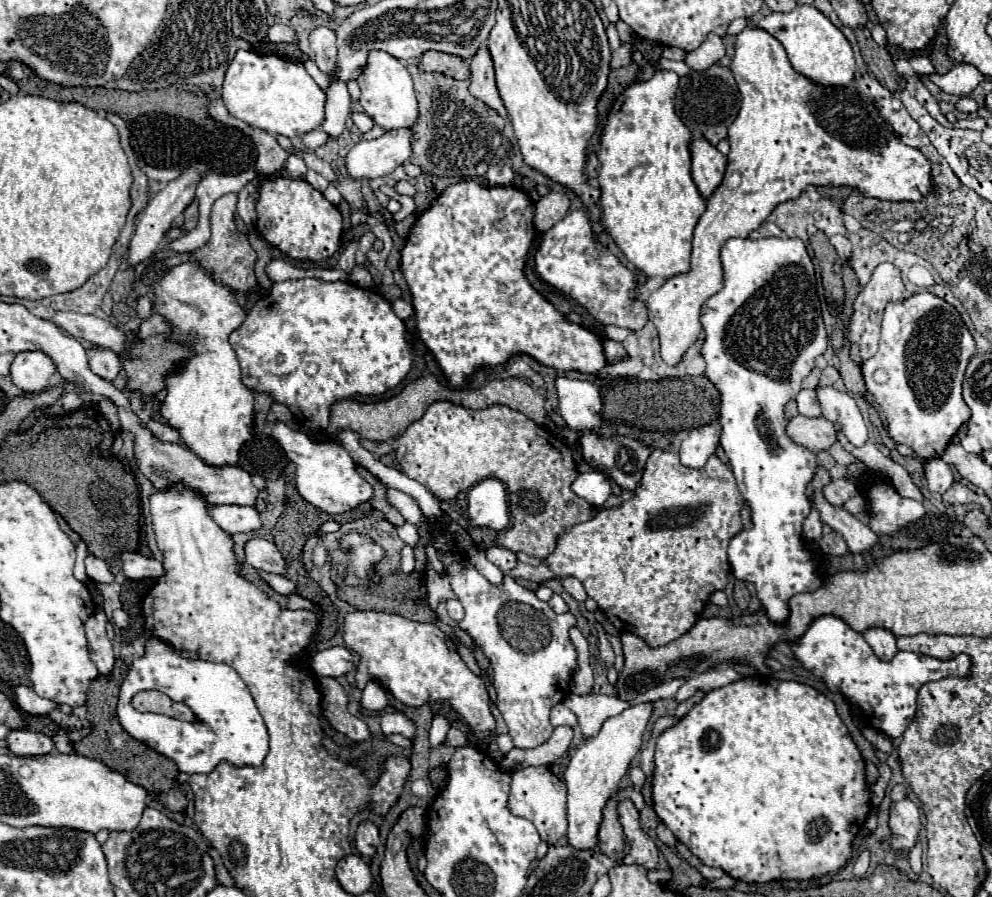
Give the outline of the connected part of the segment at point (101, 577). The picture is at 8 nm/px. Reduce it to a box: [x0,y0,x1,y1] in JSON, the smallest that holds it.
[85,556,115,584]

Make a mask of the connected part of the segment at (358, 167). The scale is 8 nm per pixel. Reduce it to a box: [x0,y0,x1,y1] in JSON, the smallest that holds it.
[347,128,415,178]

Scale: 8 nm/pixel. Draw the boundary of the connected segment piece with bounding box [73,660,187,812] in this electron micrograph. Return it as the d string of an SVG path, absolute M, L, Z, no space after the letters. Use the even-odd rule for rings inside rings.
M117 660L115 662L115 668L109 676L99 676L97 680L91 682L89 690L87 690L87 720L91 722L91 734L87 738L83 738L81 742L75 742L75 752L81 754L81 756L87 756L87 758L95 758L95 760L101 760L103 764L107 764L109 768L115 768L117 772L123 772L133 784L139 784L143 788L147 788L149 796L153 796L155 800L163 802L169 810L183 810L187 804L173 804L173 800L181 798L181 786L177 784L177 766L173 760L169 760L167 756L159 754L157 750L149 748L147 744L135 740L133 736L129 736L119 720L117 720L117 712L115 712L115 706L117 706L117 696L119 696L119 688L121 688L121 682L127 674L127 666L123 660Z

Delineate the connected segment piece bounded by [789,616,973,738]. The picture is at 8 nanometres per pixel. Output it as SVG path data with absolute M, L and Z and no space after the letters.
M835 616L817 618L799 638L799 642L789 646L795 658L803 662L807 670L823 678L831 692L839 692L851 704L857 704L867 722L889 738L899 738L913 720L917 692L923 684L941 680L945 676L969 678L973 664L969 654L959 654L951 660L937 660L915 652L897 652L891 662L881 662L873 654L871 646L863 640L863 634L851 630L841 618Z

